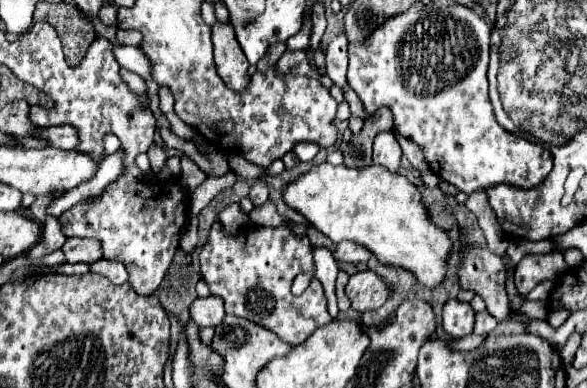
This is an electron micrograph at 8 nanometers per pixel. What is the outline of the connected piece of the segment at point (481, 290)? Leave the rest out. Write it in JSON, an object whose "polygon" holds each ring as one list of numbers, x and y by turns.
{"polygon":[[463,241,463,259,457,279,461,289,469,289,483,297,487,311,497,321,509,319,511,309,505,291,505,267,499,255,489,249,467,249,467,243]]}

